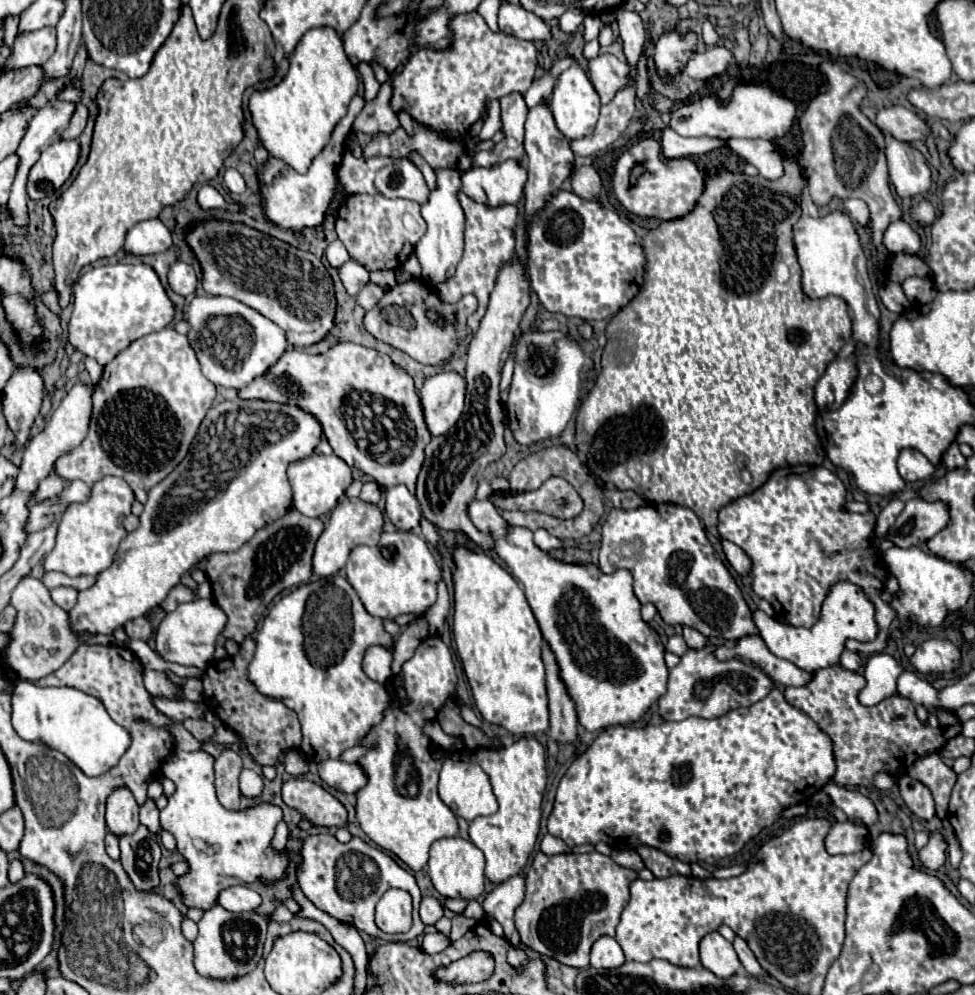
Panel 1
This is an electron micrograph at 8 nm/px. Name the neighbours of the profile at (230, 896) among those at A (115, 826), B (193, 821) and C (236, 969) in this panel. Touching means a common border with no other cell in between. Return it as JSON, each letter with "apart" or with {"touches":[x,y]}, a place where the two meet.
{"A":"apart","B":{"touches":[229,887]},"C":{"touches":[234,912]}}

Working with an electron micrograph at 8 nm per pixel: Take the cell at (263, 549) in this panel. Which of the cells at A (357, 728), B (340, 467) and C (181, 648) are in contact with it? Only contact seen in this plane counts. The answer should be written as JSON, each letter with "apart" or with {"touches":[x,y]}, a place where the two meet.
{"A":{"touches":[291,589]},"B":{"touches":[306,515]},"C":{"touches":[225,615]}}

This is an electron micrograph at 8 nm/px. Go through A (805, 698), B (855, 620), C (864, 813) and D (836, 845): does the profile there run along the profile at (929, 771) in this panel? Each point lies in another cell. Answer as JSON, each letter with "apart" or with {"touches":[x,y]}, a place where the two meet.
{"A":{"touches":[918,759]},"B":"apart","C":"apart","D":"apart"}

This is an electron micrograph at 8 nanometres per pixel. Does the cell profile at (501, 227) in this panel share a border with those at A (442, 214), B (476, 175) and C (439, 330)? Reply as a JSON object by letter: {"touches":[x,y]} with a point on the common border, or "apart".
{"A":{"touches":[463,239]},"B":{"touches":[483,203]},"C":{"touches":[455,300]}}

